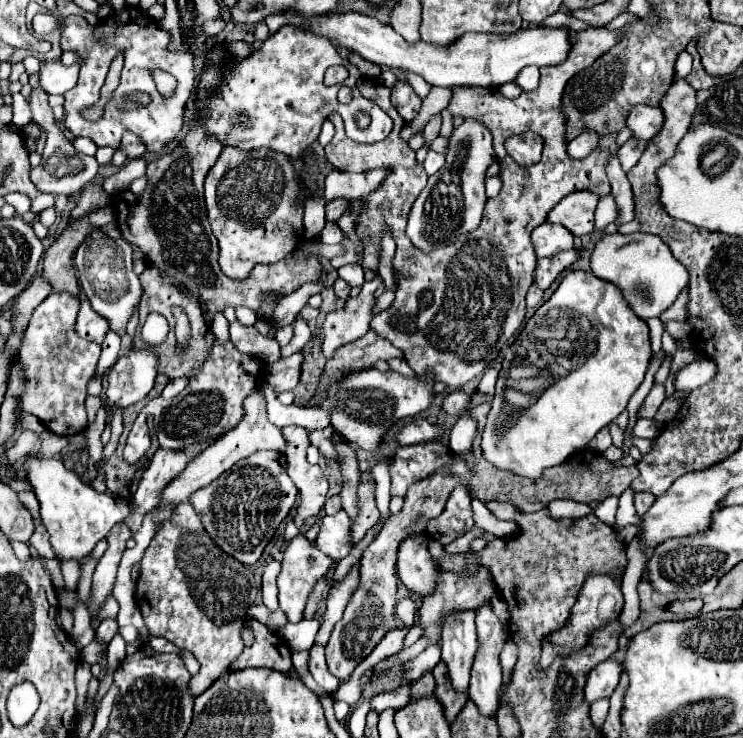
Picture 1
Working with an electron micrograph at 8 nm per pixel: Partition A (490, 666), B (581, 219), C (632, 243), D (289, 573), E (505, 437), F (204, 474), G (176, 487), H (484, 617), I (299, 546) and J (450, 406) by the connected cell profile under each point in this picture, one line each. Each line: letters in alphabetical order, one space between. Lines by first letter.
A H
B
C
D I
E
F G
J

